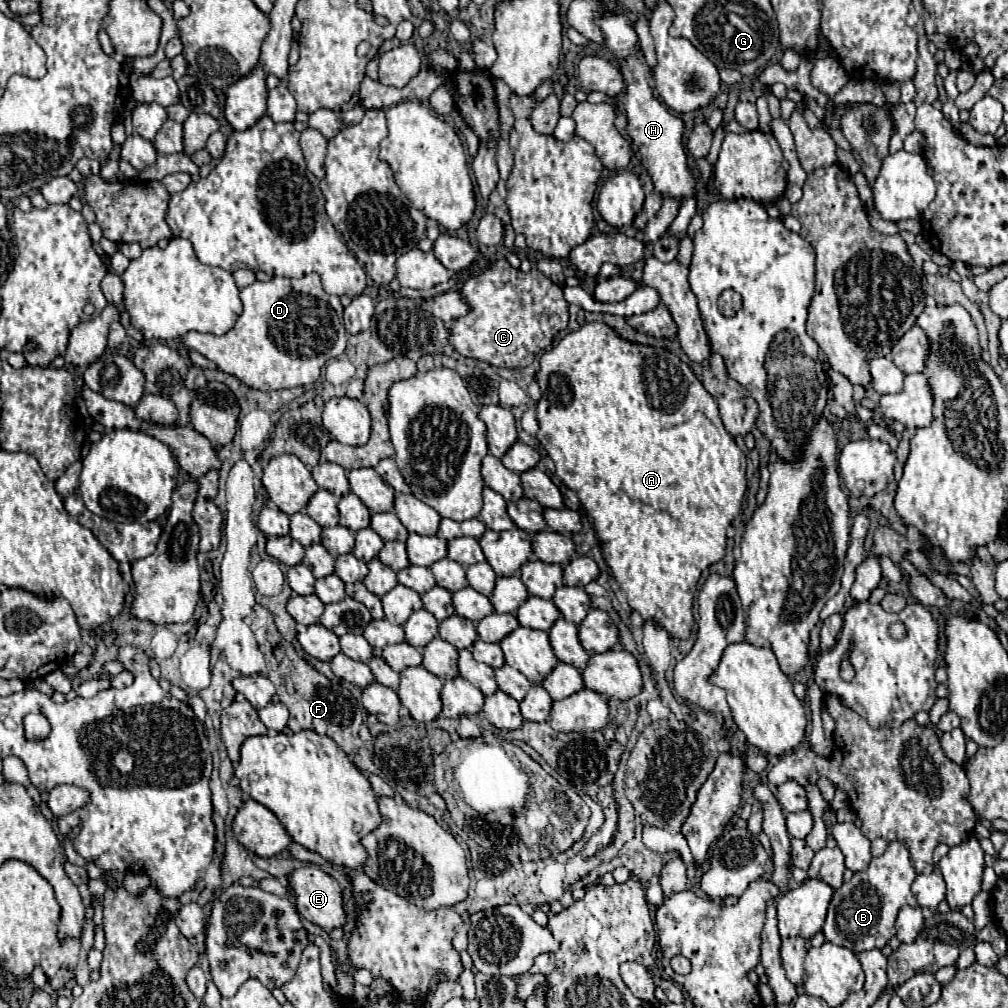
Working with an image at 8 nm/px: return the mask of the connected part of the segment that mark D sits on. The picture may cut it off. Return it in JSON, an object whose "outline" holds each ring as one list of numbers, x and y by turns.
{"outline":[[311,272,299,280,295,278,271,278,269,282,255,282,239,292,243,302,243,312,239,314,235,326,223,334,199,334,187,332,181,342,185,350,195,350,203,354,207,360,215,362,219,370,237,376,241,382,255,390,283,390,283,388,297,388,309,386,317,382,321,368,327,360,341,356,347,344,347,330,343,326,343,306,339,296,331,296,323,290,321,278]]}

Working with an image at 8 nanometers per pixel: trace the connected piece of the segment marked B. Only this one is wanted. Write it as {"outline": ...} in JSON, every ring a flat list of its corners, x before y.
{"outline":[[891,842,883,856,873,858,865,872,857,872,849,882,835,890,829,904,823,934,827,942,845,946,849,950,863,952,871,948,883,948,895,936,895,918,901,906,917,906,911,894,911,884,915,880,915,870,907,848,901,842]]}

